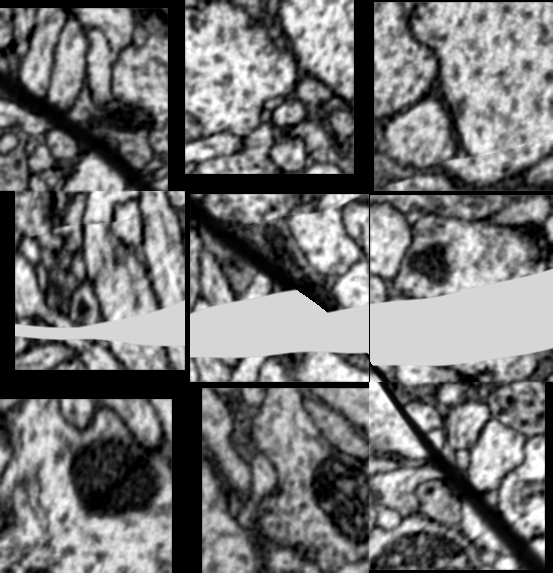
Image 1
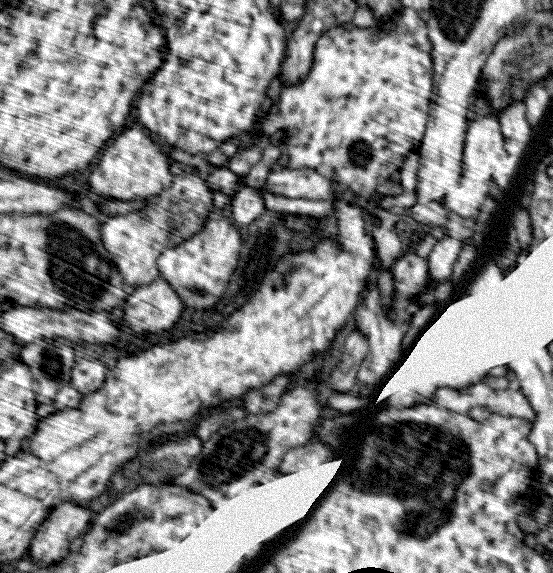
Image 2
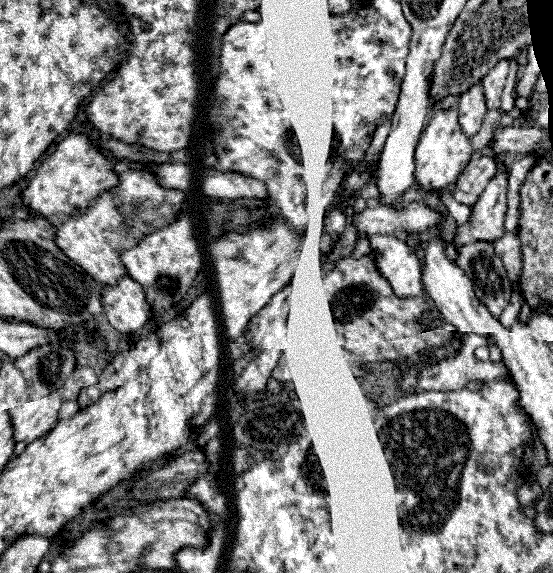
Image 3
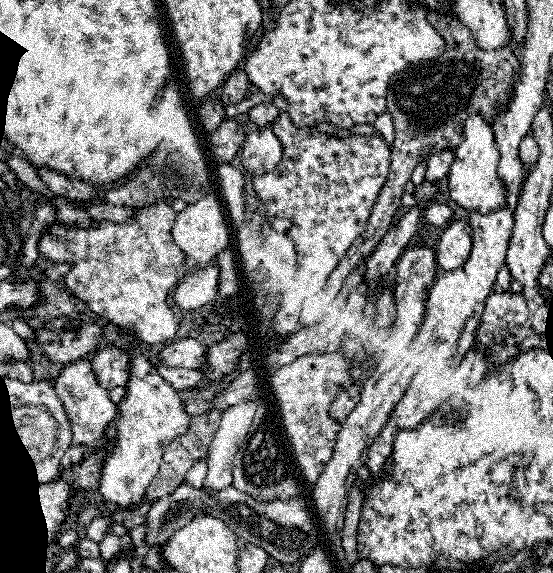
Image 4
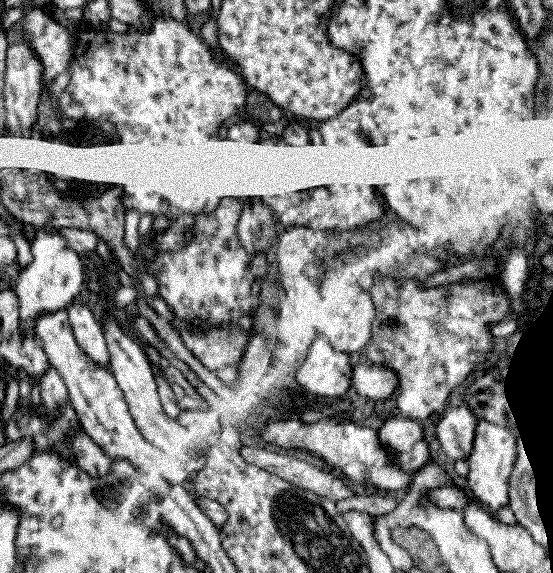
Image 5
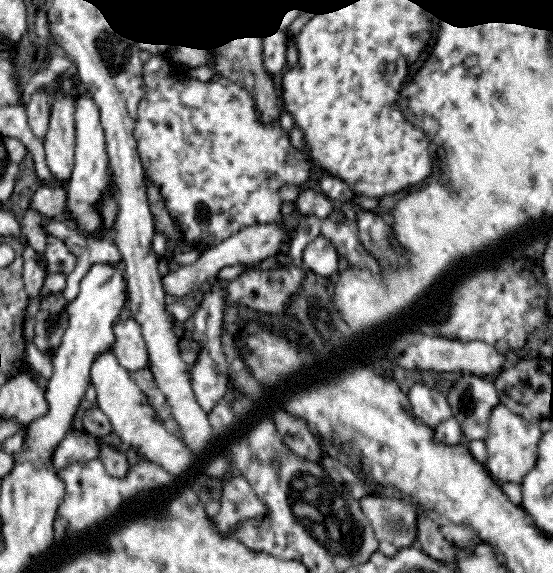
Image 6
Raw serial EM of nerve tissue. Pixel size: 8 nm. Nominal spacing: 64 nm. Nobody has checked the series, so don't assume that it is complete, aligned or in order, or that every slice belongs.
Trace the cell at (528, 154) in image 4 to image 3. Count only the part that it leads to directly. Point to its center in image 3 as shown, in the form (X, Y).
(467, 189)

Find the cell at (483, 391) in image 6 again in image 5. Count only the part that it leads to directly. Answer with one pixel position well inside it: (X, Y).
(455, 431)

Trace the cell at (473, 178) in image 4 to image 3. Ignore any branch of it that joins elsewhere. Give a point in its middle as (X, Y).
(548, 389)

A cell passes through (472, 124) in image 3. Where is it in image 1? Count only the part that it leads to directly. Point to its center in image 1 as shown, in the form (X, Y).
(34, 69)

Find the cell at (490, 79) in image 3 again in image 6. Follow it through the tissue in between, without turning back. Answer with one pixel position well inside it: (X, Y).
(38, 112)

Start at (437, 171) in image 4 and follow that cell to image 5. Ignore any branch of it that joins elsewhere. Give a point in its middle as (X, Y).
(78, 239)

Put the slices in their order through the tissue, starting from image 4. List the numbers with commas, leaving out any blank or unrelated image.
4, 5, 1, 6, 2, 3

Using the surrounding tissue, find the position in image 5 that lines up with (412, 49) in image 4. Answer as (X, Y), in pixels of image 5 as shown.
(92, 103)

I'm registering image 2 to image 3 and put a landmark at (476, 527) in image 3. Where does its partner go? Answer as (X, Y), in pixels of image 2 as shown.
(466, 546)

